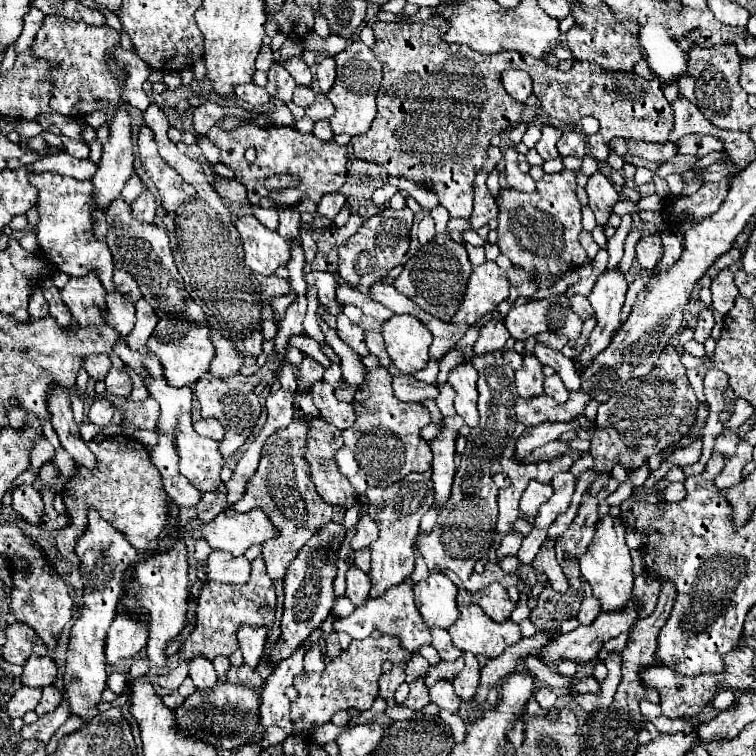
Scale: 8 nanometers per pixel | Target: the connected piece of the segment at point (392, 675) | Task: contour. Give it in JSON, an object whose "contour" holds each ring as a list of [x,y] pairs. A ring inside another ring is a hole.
{"contour":[[[398,665],[398,667],[392,667],[388,673],[382,673],[380,679],[378,679],[378,685],[380,685],[380,691],[378,695],[382,699],[394,699],[394,691],[396,687],[404,683],[404,665]]]}

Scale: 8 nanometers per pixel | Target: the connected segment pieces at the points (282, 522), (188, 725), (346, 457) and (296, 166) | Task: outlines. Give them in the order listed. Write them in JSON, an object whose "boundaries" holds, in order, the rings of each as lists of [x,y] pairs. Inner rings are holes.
{"boundaries":[[[[296,409],[290,425],[276,429],[266,439],[266,443],[262,445],[260,465],[258,465],[256,473],[250,477],[250,481],[246,483],[246,493],[232,507],[238,513],[262,509],[270,517],[274,527],[278,529],[278,535],[262,545],[266,571],[274,583],[284,581],[290,561],[298,555],[298,551],[310,537],[314,537],[326,523],[332,523],[332,521],[342,523],[342,519],[344,519],[342,507],[330,505],[318,495],[316,485],[310,479],[310,465],[304,459],[310,425],[314,419],[316,419],[314,415],[306,415],[304,411]]],[[[218,681],[218,685],[206,693],[196,691],[194,695],[186,697],[180,707],[174,709],[178,737],[192,737],[212,745],[214,749],[236,749],[248,743],[260,721],[260,693],[262,691],[254,687],[228,681]]],[[[376,367],[368,371],[366,381],[360,385],[360,389],[354,395],[354,411],[356,411],[356,421],[350,429],[342,431],[344,437],[344,447],[336,453],[336,465],[344,477],[348,477],[350,485],[356,489],[358,495],[364,495],[368,487],[388,487],[398,481],[402,481],[404,475],[410,471],[426,471],[432,463],[432,451],[430,443],[420,437],[420,431],[430,423],[430,413],[422,403],[404,403],[394,397],[392,391],[392,375],[384,367]]],[[[216,123],[206,137],[220,149],[220,161],[234,171],[234,179],[246,185],[252,205],[258,205],[264,195],[272,195],[280,205],[296,205],[302,199],[312,199],[314,203],[318,203],[326,193],[338,191],[346,181],[346,147],[340,147],[334,141],[322,141],[314,133],[300,133],[294,127],[256,127],[248,123],[242,123],[232,131],[224,131],[222,125]],[[248,147],[256,149],[254,163],[248,163],[244,157]],[[270,173],[292,173],[300,177],[302,183],[296,189],[286,189],[286,197],[280,197],[280,193],[270,193],[264,187],[264,177],[268,177]]]]}

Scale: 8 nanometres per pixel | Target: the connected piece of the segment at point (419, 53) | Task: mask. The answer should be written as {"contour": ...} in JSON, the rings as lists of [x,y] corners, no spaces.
{"contour":[[[430,17],[426,21],[414,23],[414,69],[406,73],[390,73],[382,65],[382,85],[376,97],[378,113],[372,121],[372,127],[352,139],[356,159],[372,161],[388,171],[388,175],[406,177],[414,183],[432,189],[440,197],[440,205],[450,211],[452,217],[468,217],[472,209],[472,183],[476,173],[486,161],[490,139],[522,121],[522,105],[514,101],[498,81],[498,89],[486,97],[486,77],[478,69],[470,69],[470,57],[466,57],[466,45],[446,43],[442,35],[446,33],[448,21],[444,17]]]}

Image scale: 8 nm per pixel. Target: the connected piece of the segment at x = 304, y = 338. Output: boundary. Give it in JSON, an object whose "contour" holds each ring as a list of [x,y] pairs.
{"contour":[[[306,333],[294,335],[294,337],[290,337],[290,345],[292,345],[292,347],[296,347],[296,349],[300,349],[300,351],[304,351],[304,353],[308,353],[312,359],[316,359],[318,363],[322,363],[324,367],[328,367],[328,365],[330,365],[328,357],[324,357],[324,355],[322,355],[322,351],[320,351],[318,343],[316,343],[310,335],[306,335]]]}

